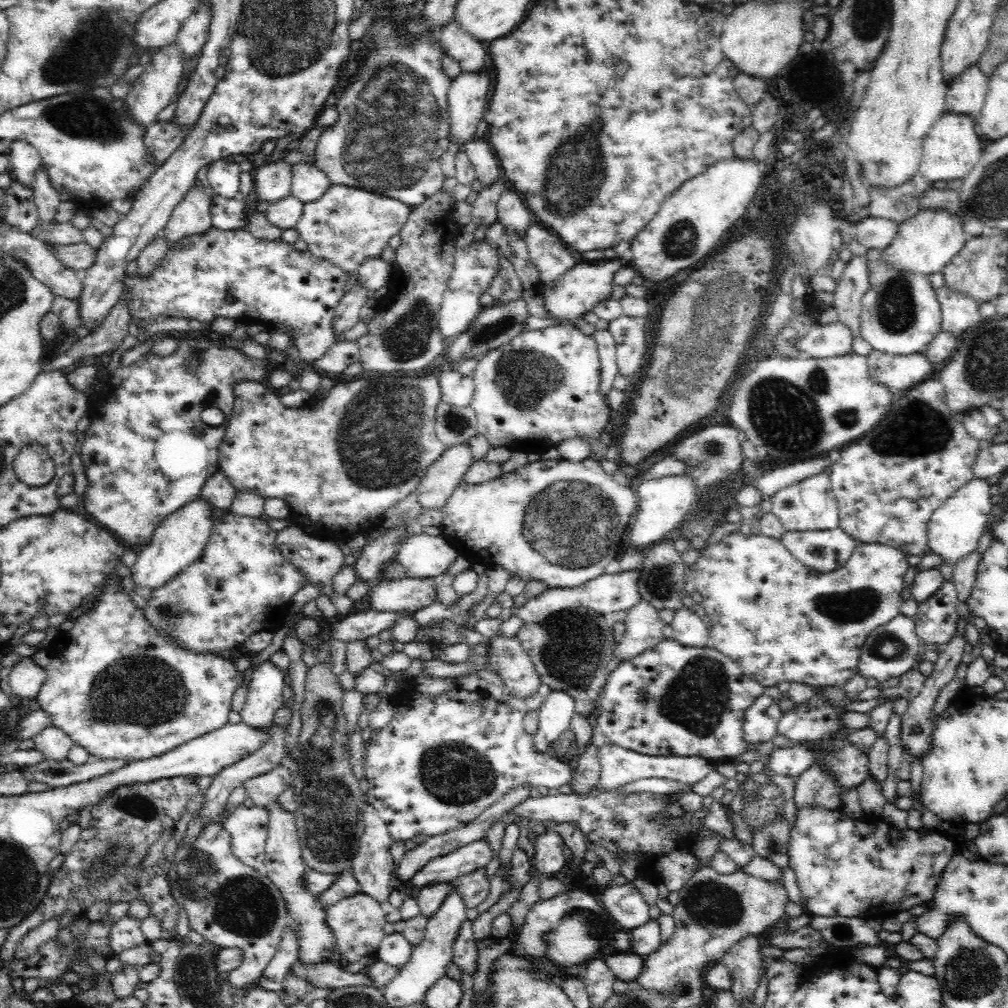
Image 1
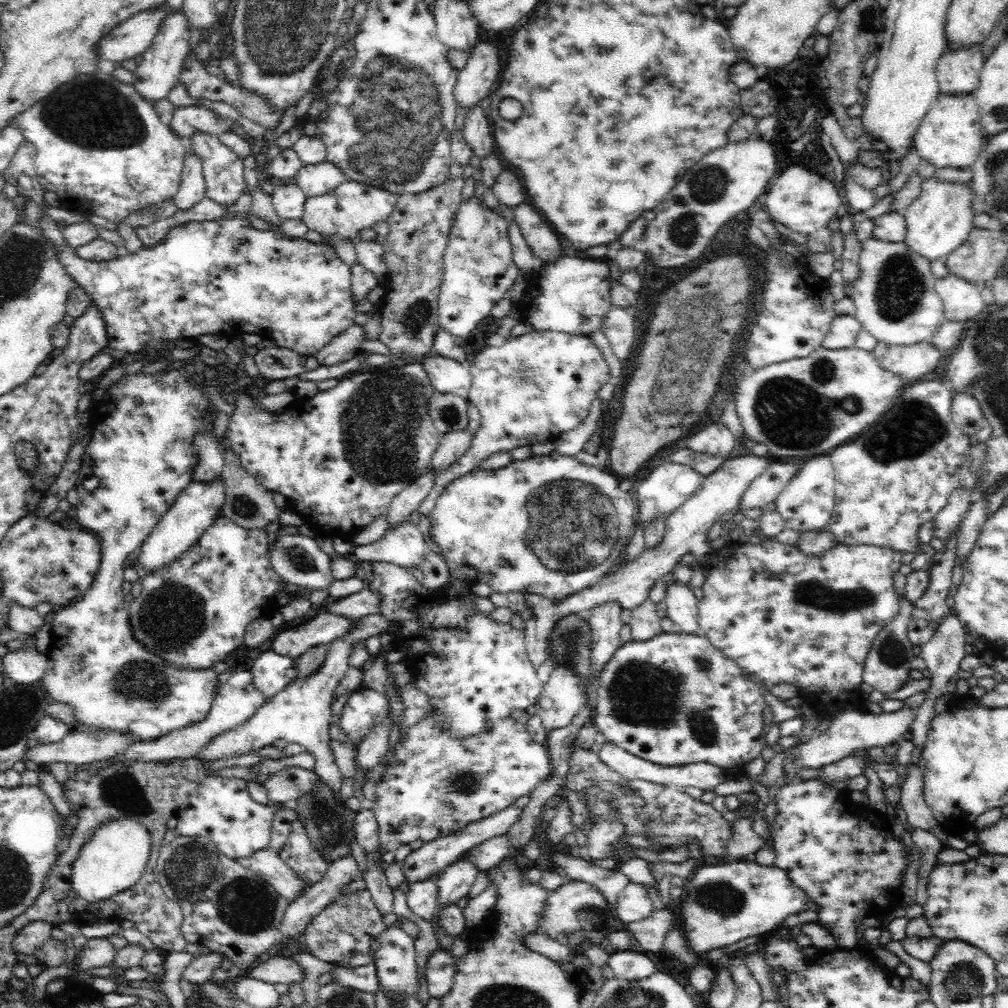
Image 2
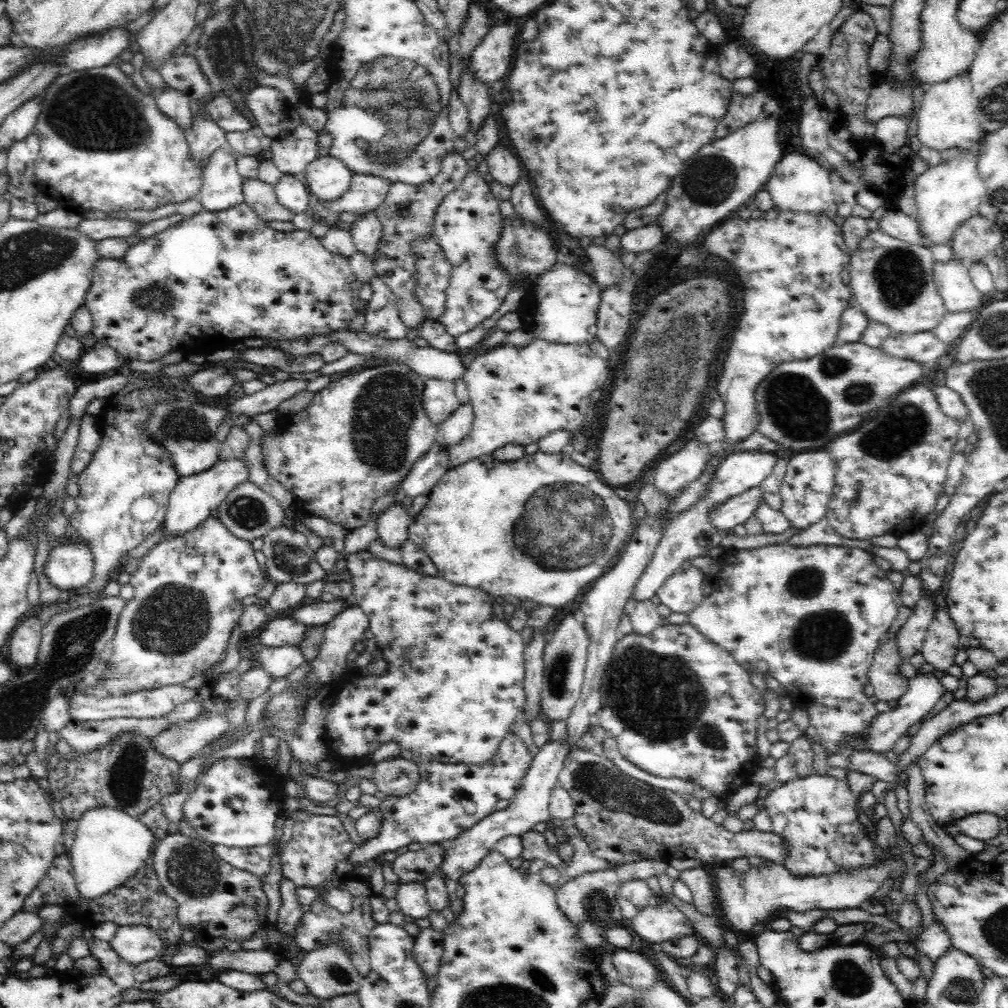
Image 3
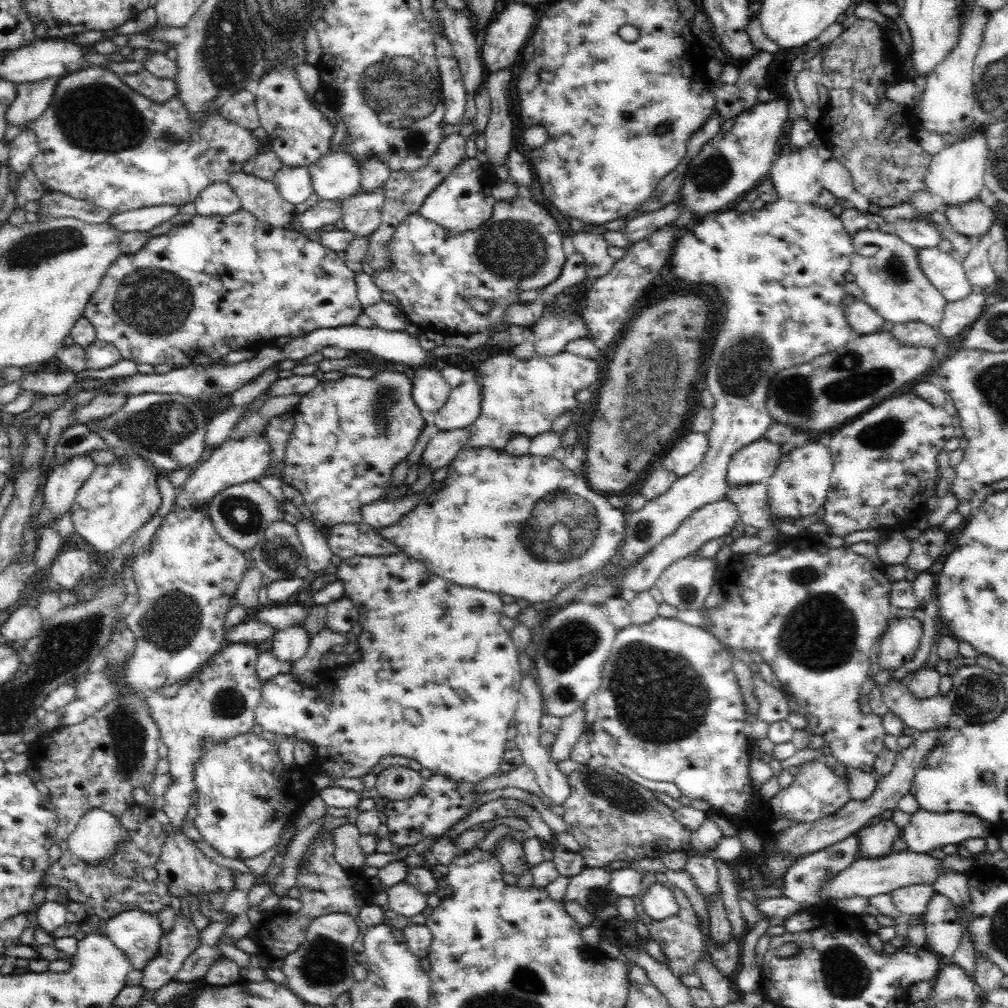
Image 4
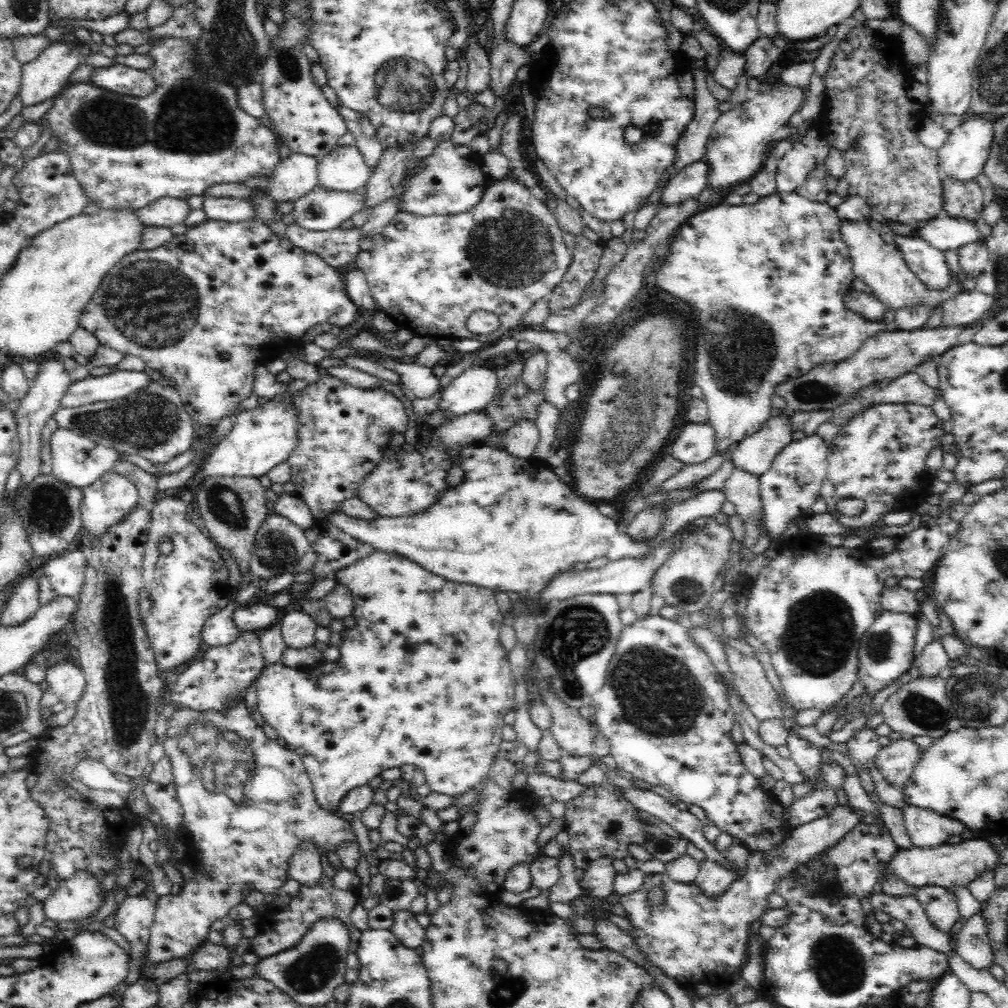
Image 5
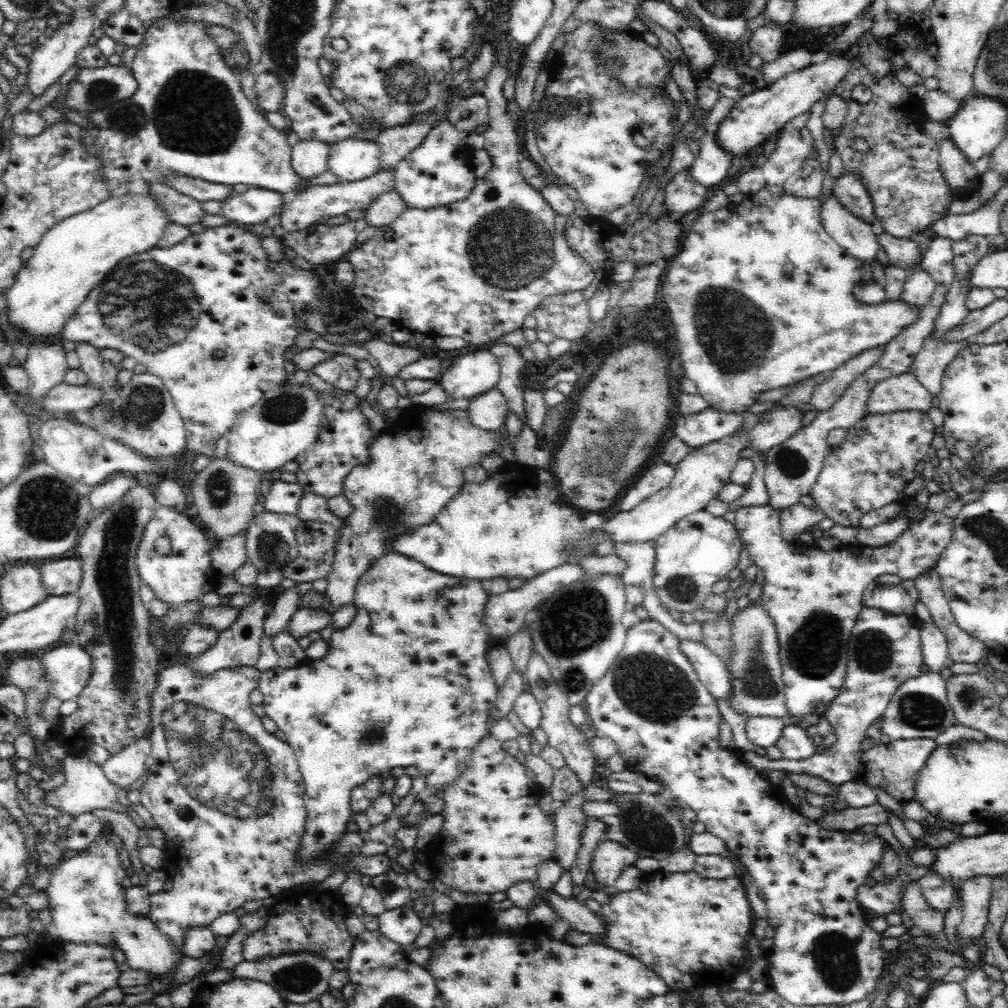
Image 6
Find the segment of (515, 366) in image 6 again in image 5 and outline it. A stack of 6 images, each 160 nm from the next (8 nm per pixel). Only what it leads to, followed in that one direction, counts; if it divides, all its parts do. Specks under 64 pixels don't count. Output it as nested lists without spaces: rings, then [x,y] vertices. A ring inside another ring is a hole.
[[[520,420],[516,424],[512,424],[506,432],[505,450],[518,458],[533,458],[534,451],[540,442],[539,436],[540,431],[537,429],[535,421]]]

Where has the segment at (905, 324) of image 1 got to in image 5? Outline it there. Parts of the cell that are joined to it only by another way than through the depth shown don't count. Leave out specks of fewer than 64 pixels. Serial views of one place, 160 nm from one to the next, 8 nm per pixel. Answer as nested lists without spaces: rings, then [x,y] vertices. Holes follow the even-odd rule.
[[[840,219],[838,227],[840,227],[840,237],[846,243],[848,254],[851,256],[853,273],[872,288],[873,295],[877,296],[887,308],[900,310],[900,308],[910,306],[910,304],[921,304],[928,308],[934,308],[936,304],[940,304],[940,302],[944,302],[959,293],[959,283],[956,278],[952,282],[948,282],[946,290],[937,291],[924,287],[924,283],[908,269],[900,251],[896,249],[896,245],[884,242],[880,234],[872,230],[869,223],[860,220]]]

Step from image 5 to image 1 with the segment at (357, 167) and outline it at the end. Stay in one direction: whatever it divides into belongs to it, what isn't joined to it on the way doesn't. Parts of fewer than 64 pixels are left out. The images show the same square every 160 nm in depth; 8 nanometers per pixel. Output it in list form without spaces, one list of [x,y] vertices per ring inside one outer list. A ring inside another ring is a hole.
[[[314,162],[292,167],[291,193],[302,202],[318,200],[330,188],[331,180]]]

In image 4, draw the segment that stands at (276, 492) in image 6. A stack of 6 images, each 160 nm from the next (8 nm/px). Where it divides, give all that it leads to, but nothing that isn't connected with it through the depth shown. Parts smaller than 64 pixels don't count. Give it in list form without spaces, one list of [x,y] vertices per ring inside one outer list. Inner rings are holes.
[[[302,514],[295,527],[304,549],[306,569],[320,574],[330,564],[330,558],[332,558],[332,551],[328,549],[328,543],[326,543],[326,536],[316,528],[312,520]]]

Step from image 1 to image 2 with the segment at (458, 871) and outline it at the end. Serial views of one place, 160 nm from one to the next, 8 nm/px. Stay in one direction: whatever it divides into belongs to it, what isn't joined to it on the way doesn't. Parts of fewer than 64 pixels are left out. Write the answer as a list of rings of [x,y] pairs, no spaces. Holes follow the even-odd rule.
[[[505,833],[482,842],[480,846],[477,845],[472,850],[472,863],[480,871],[488,871],[493,865],[510,857],[514,851],[516,851],[516,847],[510,843],[510,839]]]

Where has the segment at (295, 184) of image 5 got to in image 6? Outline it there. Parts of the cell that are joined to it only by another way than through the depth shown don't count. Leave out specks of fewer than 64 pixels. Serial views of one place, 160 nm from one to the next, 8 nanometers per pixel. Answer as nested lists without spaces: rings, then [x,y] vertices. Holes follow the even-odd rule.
[[[315,138],[299,140],[291,146],[291,163],[296,174],[303,178],[314,178],[326,172],[331,145]]]

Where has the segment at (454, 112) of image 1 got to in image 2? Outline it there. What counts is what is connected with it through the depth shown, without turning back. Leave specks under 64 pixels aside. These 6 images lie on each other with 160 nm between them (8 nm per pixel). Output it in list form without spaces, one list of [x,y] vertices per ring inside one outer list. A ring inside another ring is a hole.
[[[479,41],[470,52],[465,67],[459,71],[454,98],[460,106],[470,108],[481,102],[502,72],[498,46],[492,41]]]

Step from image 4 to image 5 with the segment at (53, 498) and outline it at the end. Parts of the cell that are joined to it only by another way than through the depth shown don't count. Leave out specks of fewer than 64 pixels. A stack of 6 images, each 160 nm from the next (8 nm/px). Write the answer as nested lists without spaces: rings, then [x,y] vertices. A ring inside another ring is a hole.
[[[56,428],[50,436],[50,450],[52,457],[52,475],[66,484],[76,488],[84,488],[108,475],[116,463],[126,461],[124,452],[115,448],[106,448],[103,444],[96,444],[87,436],[80,436],[68,428]]]

